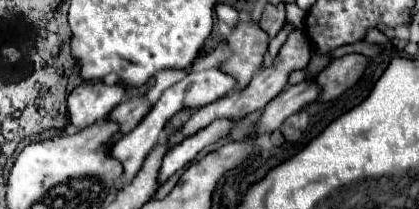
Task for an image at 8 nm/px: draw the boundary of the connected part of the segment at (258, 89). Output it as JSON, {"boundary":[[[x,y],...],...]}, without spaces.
{"boundary":[[[293,29],[285,41],[285,45],[281,47],[279,55],[273,59],[273,63],[265,69],[261,69],[261,73],[251,79],[251,83],[245,89],[237,89],[217,101],[213,101],[211,105],[205,105],[201,109],[195,111],[195,115],[191,115],[191,119],[187,121],[187,131],[199,131],[199,127],[205,127],[207,123],[211,123],[211,119],[217,117],[231,117],[231,119],[239,119],[239,115],[249,115],[257,109],[263,109],[275,95],[279,95],[283,91],[283,87],[289,85],[289,75],[297,69],[305,69],[309,63],[309,47],[305,37],[299,37],[299,29]]]}

